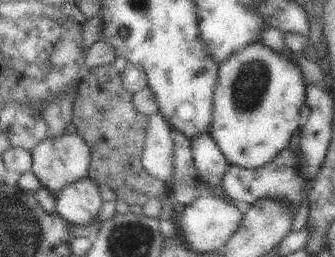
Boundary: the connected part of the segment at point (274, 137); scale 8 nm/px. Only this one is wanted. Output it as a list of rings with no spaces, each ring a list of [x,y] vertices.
[[[261,41],[260,43],[255,43],[249,48],[246,48],[243,52],[235,55],[228,63],[220,66],[220,80],[215,93],[215,115],[213,116],[212,130],[216,141],[219,142],[220,148],[223,149],[223,152],[226,154],[231,165],[249,167],[250,169],[263,168],[272,162],[275,162],[285,151],[288,151],[295,143],[295,139],[303,132],[304,125],[302,124],[302,113],[304,104],[308,103],[308,88],[310,83],[303,70],[304,64],[300,63],[295,56],[296,53],[294,52],[280,53],[279,51],[276,51],[275,48],[271,48]]]

